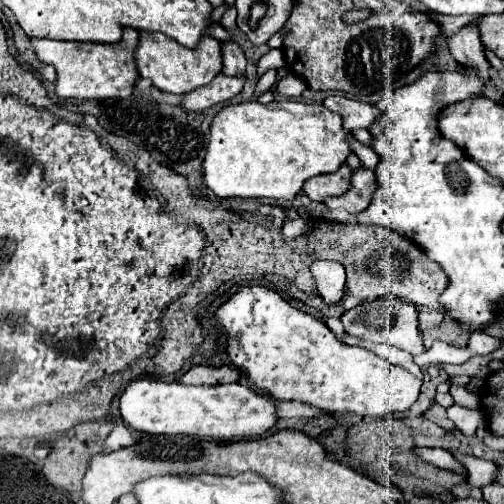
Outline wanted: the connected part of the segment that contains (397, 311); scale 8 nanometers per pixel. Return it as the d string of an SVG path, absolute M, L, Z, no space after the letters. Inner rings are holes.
M386 294L386 298L366 300L364 304L358 304L356 308L344 312L342 324L350 336L356 336L360 340L370 340L374 344L390 344L410 354L424 352L422 336L418 340L418 308L410 302L398 300L394 294Z

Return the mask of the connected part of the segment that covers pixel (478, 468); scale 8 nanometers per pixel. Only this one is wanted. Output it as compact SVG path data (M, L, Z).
M452 452L452 454L454 454L454 458L458 458L468 468L468 472L470 472L468 482L474 488L482 488L482 486L496 480L500 464L488 462L488 460L482 460L482 458L474 458L474 456L468 456L468 454L460 454L460 452Z

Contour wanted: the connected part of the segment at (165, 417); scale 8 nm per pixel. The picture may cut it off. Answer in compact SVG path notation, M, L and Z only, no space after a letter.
M150 378L134 380L120 396L120 412L128 426L146 434L184 434L212 438L218 442L258 438L278 420L276 400L260 396L240 382L218 386L186 386L180 382L162 382Z

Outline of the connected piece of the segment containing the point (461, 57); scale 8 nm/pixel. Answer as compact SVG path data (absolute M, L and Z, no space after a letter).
M464 26L460 28L458 34L448 38L448 46L452 56L466 68L476 68L476 70L488 70L490 62L484 54L484 46L480 42L480 34L476 26Z

